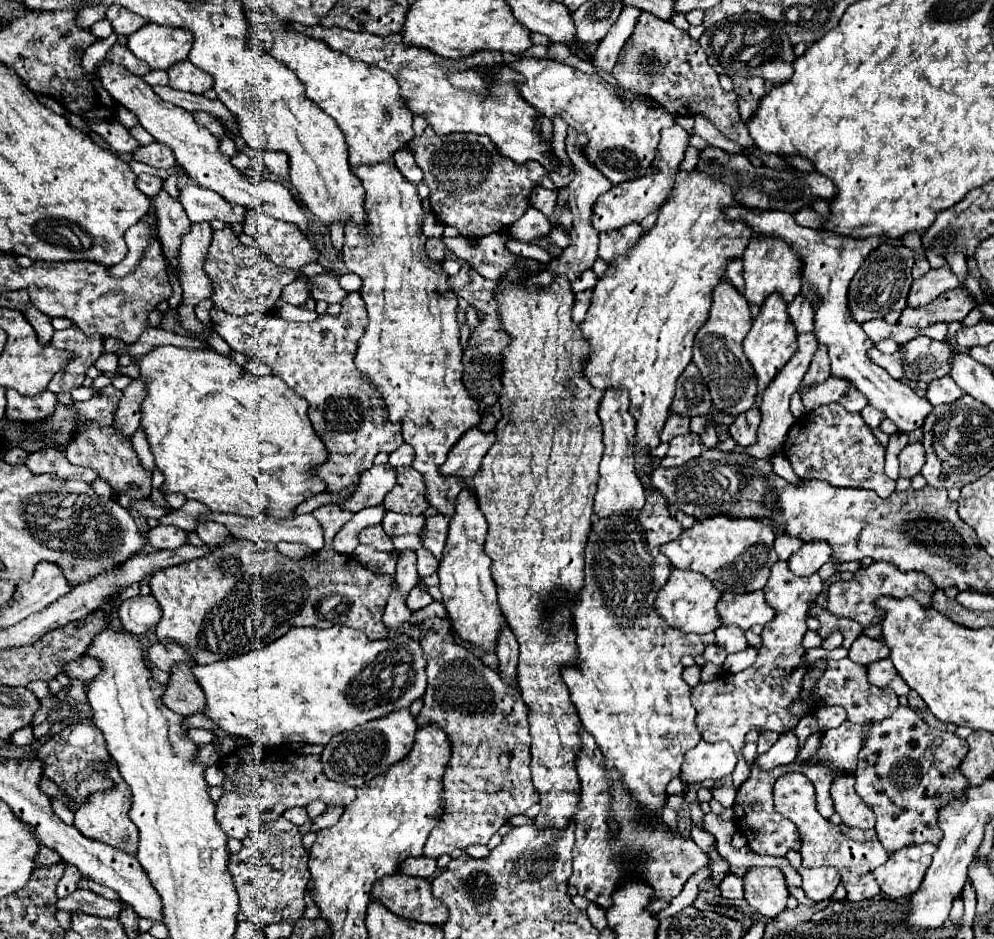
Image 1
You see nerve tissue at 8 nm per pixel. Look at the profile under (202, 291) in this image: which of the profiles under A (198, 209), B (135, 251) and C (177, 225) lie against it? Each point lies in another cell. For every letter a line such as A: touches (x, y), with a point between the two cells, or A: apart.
A: touches (200, 223)
B: apart
C: touches (179, 246)

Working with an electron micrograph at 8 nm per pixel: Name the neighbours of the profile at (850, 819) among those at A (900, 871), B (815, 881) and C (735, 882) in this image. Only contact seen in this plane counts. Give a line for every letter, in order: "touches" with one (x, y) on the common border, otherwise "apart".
A: apart
B: apart
C: apart

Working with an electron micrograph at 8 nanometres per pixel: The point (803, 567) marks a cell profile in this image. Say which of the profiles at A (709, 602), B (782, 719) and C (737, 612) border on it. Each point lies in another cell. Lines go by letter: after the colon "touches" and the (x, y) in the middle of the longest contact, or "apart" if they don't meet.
A: apart
B: touches (796, 574)
C: apart

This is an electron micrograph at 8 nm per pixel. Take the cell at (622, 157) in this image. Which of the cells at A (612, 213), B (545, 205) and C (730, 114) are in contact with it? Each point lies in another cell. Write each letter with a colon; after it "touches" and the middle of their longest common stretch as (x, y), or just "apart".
A: touches (653, 160)
B: apart
C: touches (667, 111)

